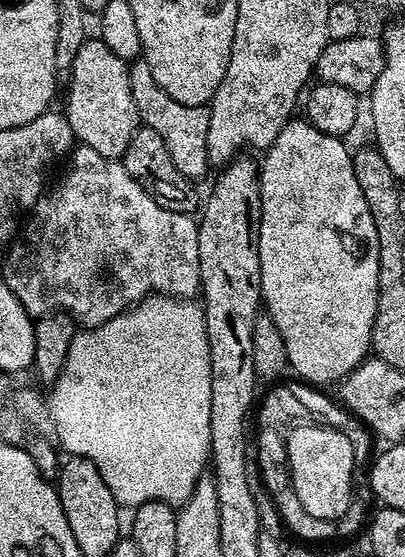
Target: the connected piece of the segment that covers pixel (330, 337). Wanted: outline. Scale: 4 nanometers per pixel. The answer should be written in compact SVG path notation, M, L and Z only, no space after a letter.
M292 119L287 126L279 132L277 139L273 139L271 146L265 150L259 170L259 183L261 195L260 217L260 267L262 304L265 311L277 323L277 331L281 331L281 339L285 339L285 351L287 352L287 364L292 370L296 369L307 381L315 385L327 385L330 381L342 382L356 369L362 361L366 361L372 352L371 332L373 331L373 319L377 315L377 271L379 270L379 240L377 239L377 227L373 223L373 215L369 211L369 203L365 195L361 195L361 183L357 183L355 168L351 162L353 153L343 146L344 142L333 135L325 135L317 131L311 122L306 119Z

